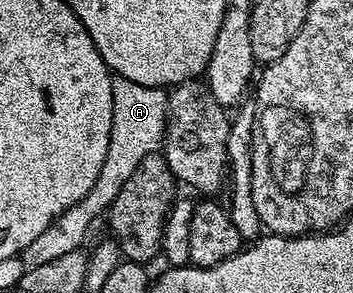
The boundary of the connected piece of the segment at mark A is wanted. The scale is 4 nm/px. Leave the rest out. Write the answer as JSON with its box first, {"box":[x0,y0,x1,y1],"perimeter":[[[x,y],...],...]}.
{"box":[22,76,167,267],"perimeter":[[[119,76],[113,77],[112,91],[114,92],[114,112],[110,124],[110,148],[106,148],[106,160],[102,160],[102,172],[98,172],[98,180],[94,180],[94,188],[90,188],[90,192],[86,192],[86,196],[82,196],[82,200],[78,200],[78,204],[66,208],[66,212],[62,212],[62,216],[54,219],[50,228],[46,228],[46,232],[42,232],[42,236],[38,236],[33,242],[26,244],[22,255],[25,267],[47,264],[49,260],[66,256],[66,252],[81,249],[85,245],[83,242],[84,237],[88,234],[88,229],[99,218],[101,221],[102,216],[107,215],[109,208],[112,207],[118,196],[118,192],[122,192],[122,184],[126,184],[126,180],[130,180],[130,175],[134,173],[134,168],[138,168],[138,163],[141,160],[146,160],[146,156],[161,153],[164,145],[164,129],[166,128],[167,93],[161,87],[134,84],[134,80],[126,80]]]}

